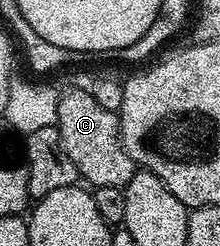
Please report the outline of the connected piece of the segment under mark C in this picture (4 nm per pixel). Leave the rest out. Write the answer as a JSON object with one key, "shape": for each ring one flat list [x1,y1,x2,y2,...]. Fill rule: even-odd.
{"shape":[[88,90,64,91,59,97,58,116,55,123,60,132,61,143,71,162,75,164,78,175,91,184,92,187,119,187,124,188,131,177,136,174,136,162,131,160,121,140,120,117,112,110,100,107,93,94]]}

